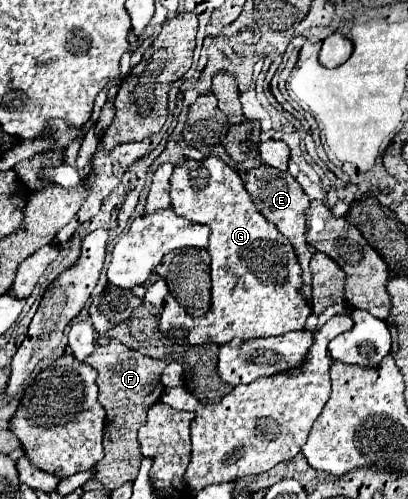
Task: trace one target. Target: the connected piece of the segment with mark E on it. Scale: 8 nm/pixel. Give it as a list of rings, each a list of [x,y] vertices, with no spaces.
[[[260,165],[260,167],[254,167],[246,173],[246,189],[248,193],[252,195],[252,201],[254,205],[258,207],[258,211],[270,221],[276,225],[276,229],[294,245],[296,253],[298,253],[298,261],[302,265],[302,279],[304,279],[304,285],[300,287],[302,295],[306,299],[310,299],[310,259],[312,259],[312,253],[308,251],[308,243],[304,239],[306,235],[306,219],[304,219],[304,213],[310,205],[310,199],[308,195],[302,191],[302,187],[298,185],[298,181],[288,173],[288,171],[280,171],[280,169],[274,169],[274,167],[268,167],[268,165]]]

